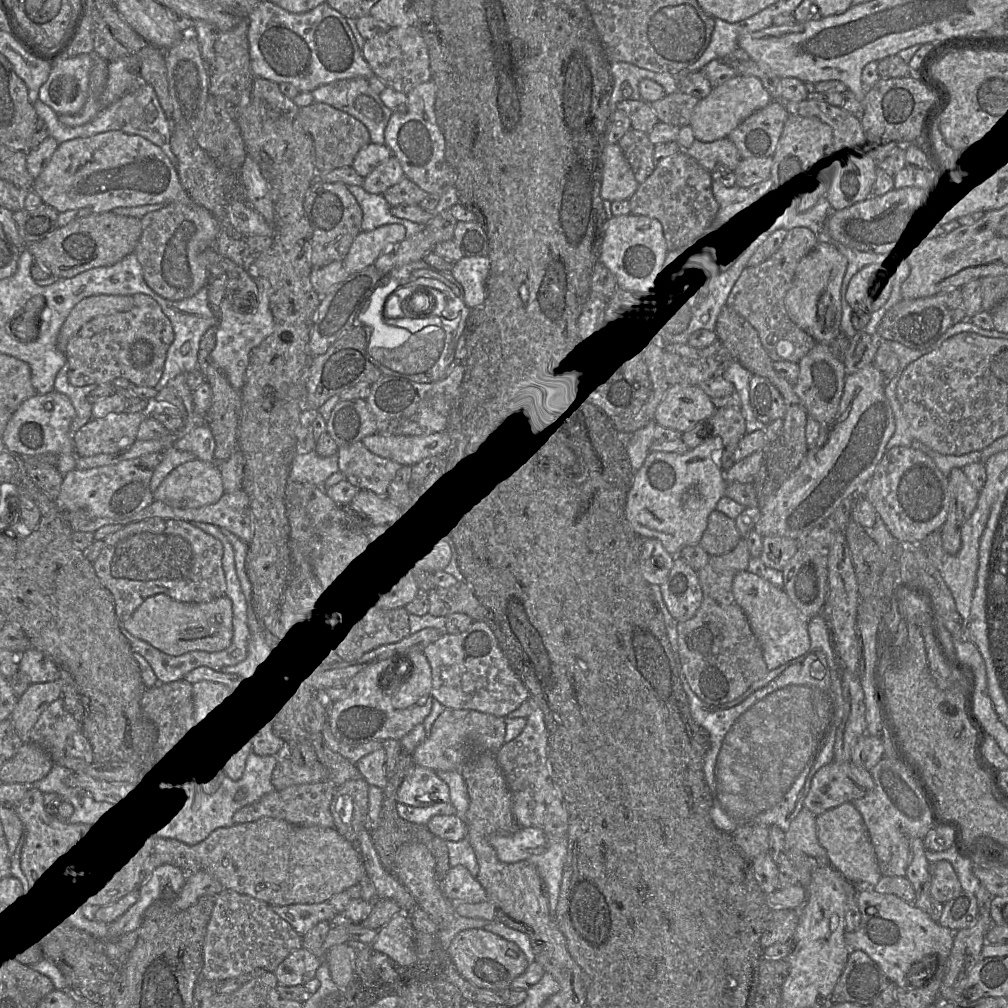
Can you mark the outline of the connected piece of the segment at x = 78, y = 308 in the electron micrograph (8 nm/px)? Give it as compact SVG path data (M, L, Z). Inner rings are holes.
M95 295L78 302L64 321L56 341L59 351L66 351L69 340L92 319L133 308L132 296Z

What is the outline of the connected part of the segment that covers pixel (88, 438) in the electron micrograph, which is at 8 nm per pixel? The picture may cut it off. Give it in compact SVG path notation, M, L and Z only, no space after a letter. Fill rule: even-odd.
M144 412L108 414L103 418L91 418L74 433L75 455L89 457L98 454L115 454L134 444L141 422L148 416Z

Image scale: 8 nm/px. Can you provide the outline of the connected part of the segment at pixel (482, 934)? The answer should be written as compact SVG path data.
M481 928L459 932L447 949L447 954L465 980L479 988L498 991L509 989L512 981L522 974L529 964L515 943Z

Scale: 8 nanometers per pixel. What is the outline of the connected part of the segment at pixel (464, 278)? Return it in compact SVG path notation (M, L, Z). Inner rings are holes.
M488 255L464 256L454 263L451 272L464 289L467 307L473 308L483 303L489 269Z

